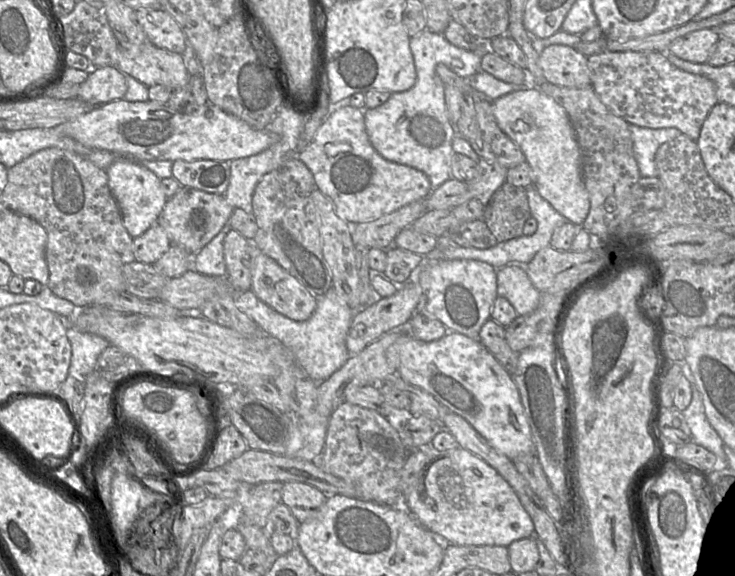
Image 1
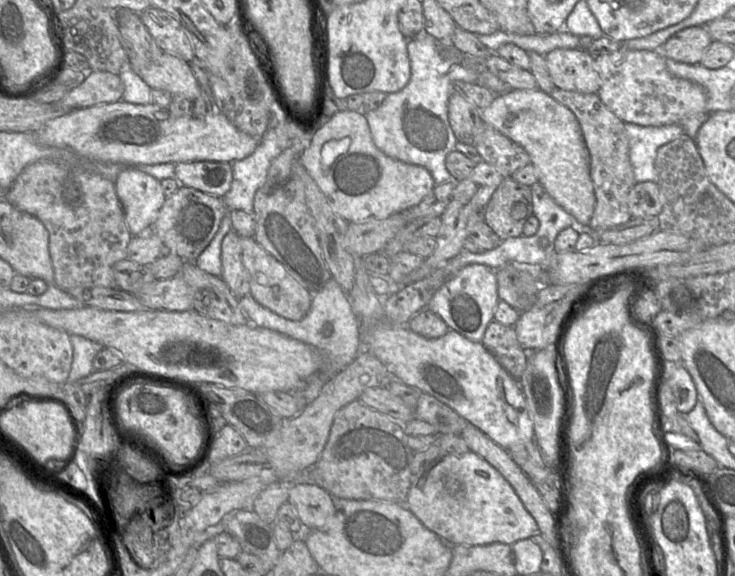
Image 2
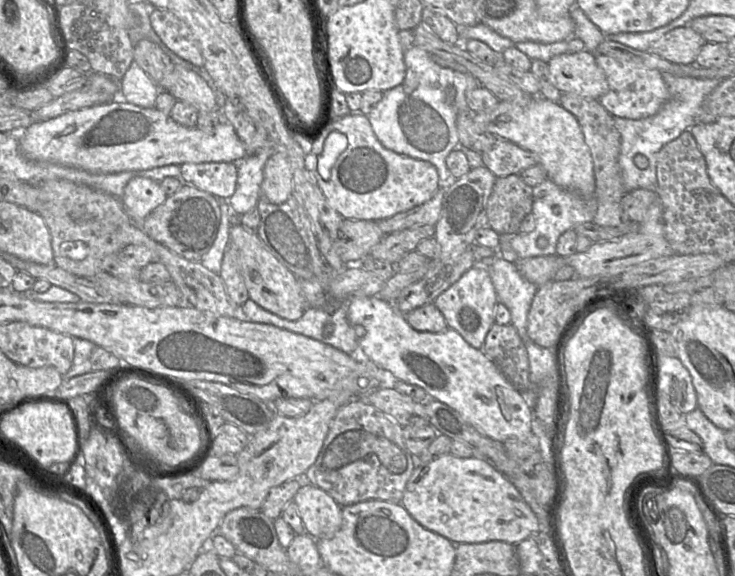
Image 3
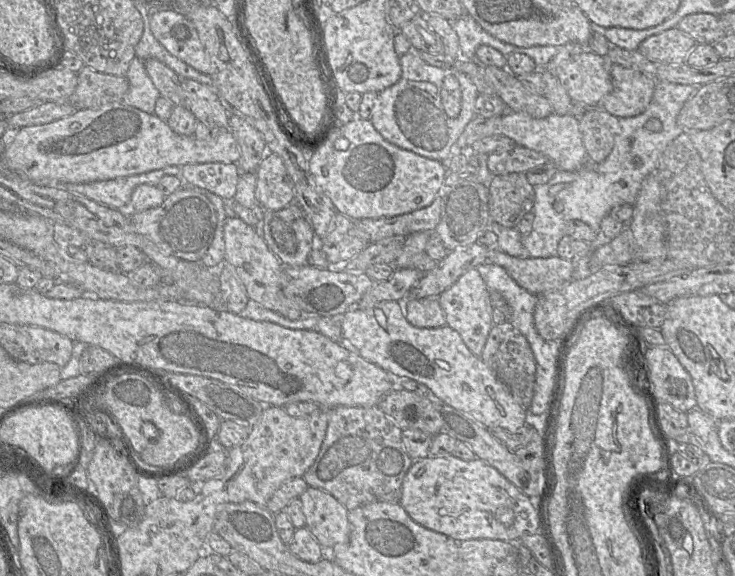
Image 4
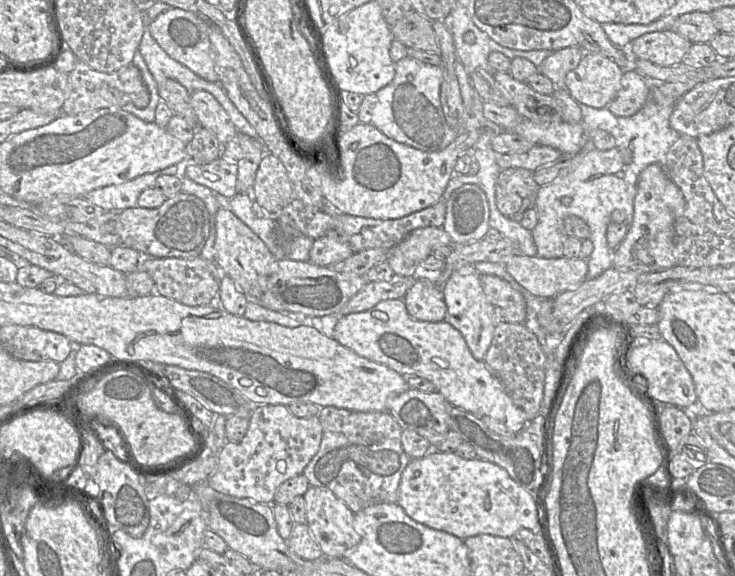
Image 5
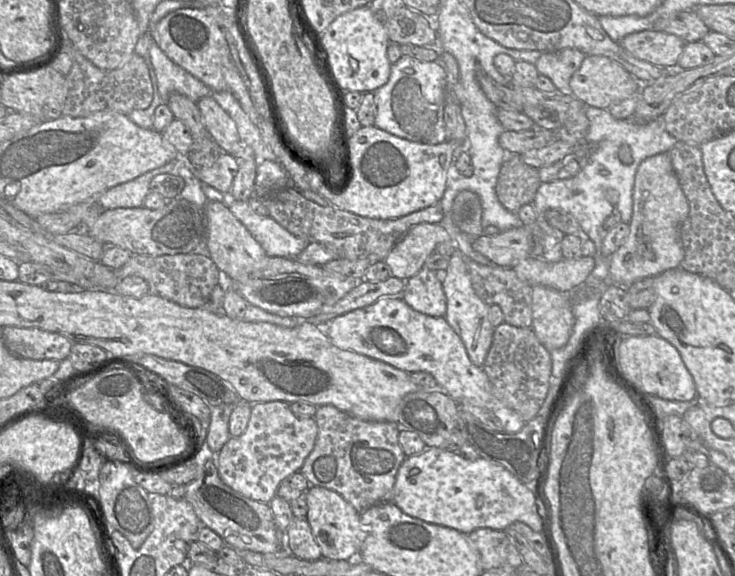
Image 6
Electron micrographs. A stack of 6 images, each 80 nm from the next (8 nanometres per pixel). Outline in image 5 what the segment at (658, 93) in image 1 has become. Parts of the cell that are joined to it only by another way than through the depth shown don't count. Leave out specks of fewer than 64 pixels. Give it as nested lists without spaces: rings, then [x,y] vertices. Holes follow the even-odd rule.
[[[624,70],[620,89],[607,109],[616,116],[630,117],[649,100],[650,81],[635,70]]]

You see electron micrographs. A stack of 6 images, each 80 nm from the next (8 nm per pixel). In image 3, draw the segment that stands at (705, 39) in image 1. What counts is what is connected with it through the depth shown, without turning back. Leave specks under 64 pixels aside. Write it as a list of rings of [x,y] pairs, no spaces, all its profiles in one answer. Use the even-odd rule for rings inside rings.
[[[691,27],[675,28],[652,43],[649,52],[675,63],[691,65],[695,63],[705,39]]]

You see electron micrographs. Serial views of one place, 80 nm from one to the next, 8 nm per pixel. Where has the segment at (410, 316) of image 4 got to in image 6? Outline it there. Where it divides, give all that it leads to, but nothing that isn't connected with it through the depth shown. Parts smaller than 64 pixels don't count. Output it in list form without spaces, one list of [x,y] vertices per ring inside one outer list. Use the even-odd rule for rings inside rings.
[[[424,267],[405,281],[403,300],[415,311],[432,317],[444,317],[447,299],[436,272]]]

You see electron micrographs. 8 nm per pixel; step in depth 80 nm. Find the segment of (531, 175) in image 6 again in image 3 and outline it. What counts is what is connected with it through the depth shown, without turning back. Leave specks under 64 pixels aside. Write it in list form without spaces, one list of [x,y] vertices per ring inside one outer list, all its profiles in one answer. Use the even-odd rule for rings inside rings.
[[[519,174],[496,177],[486,206],[488,226],[499,235],[515,235],[520,232],[524,218],[533,207],[533,187],[527,185]]]

